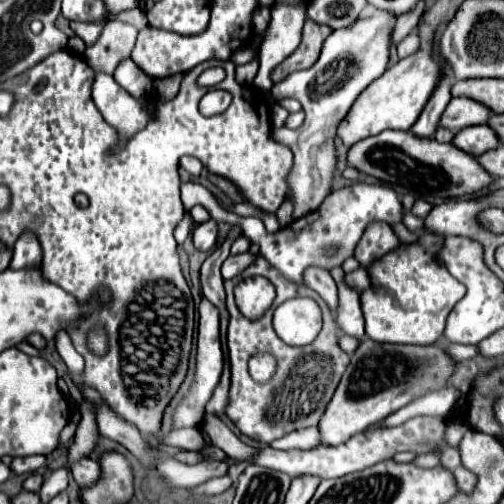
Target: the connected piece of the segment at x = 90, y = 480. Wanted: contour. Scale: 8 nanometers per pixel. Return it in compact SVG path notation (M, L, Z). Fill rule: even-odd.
M83 458L83 460L79 460L77 464L71 466L71 474L81 488L89 488L89 486L99 482L101 466L91 458Z

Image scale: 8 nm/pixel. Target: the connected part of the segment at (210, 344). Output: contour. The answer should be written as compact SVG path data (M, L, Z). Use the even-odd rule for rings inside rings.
M203 300L199 304L199 336L197 336L197 364L195 364L195 378L185 394L185 398L179 402L179 406L173 412L173 428L197 428L203 422L205 406L213 396L213 390L219 386L223 374L223 350L219 342L219 310Z

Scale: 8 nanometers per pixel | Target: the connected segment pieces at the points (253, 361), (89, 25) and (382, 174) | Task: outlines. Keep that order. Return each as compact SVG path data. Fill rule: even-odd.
M269 352L258 353L250 358L248 370L256 382L267 384L277 372L277 358Z
M97 20L97 22L71 22L71 30L85 42L85 44L95 44L97 36L101 36L101 28L109 20Z
M383 130L371 138L365 138L351 146L349 166L355 166L359 172L375 176L379 180L401 184L411 188L421 196L439 196L439 198L459 198L465 194L475 194L487 188L495 176L481 168L479 160L453 144L439 144L435 138L417 138L411 132Z

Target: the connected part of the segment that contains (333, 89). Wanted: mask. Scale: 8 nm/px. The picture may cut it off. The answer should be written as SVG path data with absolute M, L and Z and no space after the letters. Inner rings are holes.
M367 6L363 10L363 16L355 24L333 30L333 34L323 44L319 60L309 70L295 72L271 88L271 94L276 100L297 98L305 110L305 122L301 128L271 129L273 138L289 144L291 152L295 154L293 168L287 174L289 198L293 202L295 220L307 216L309 212L315 212L333 188L333 176L337 170L337 124L347 116L347 110L349 106L353 106L353 100L357 100L357 94L361 94L373 80L377 80L387 70L391 26L393 16L389 12Z

